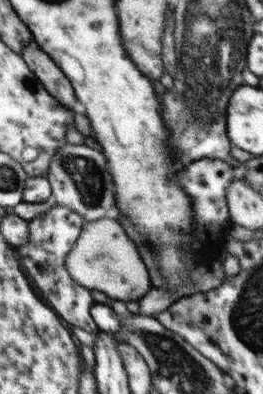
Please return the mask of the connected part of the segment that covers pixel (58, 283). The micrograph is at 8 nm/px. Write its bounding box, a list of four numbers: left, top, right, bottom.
[17,204,99,333]

